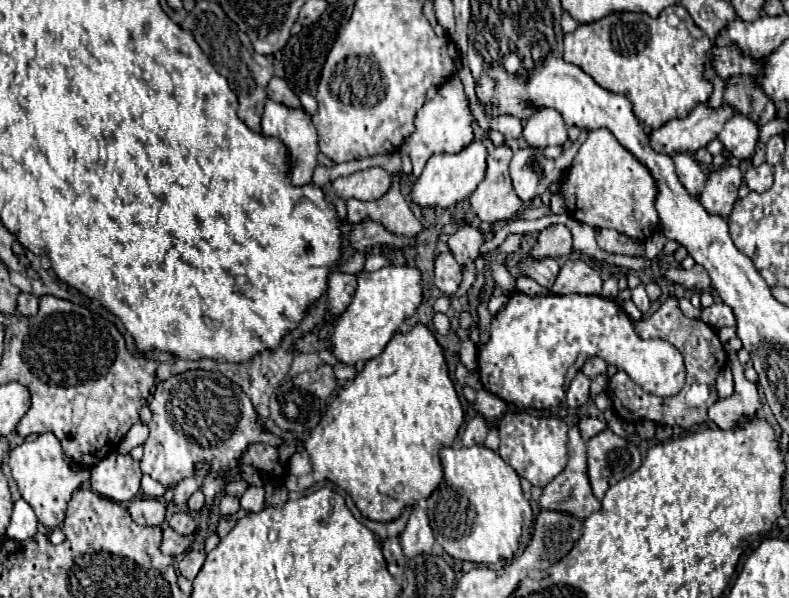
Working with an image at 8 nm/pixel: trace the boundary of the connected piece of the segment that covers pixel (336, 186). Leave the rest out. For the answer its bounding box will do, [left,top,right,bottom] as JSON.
[332,167,390,201]

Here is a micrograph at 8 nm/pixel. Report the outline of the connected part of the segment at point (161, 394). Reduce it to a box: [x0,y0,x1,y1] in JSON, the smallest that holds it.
[140,369,284,513]

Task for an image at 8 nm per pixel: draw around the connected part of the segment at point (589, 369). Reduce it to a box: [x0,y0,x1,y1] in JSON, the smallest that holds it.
[582,357,608,379]

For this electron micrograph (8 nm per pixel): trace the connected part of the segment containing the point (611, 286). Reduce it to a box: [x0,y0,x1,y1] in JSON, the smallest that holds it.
[600,275,618,299]

